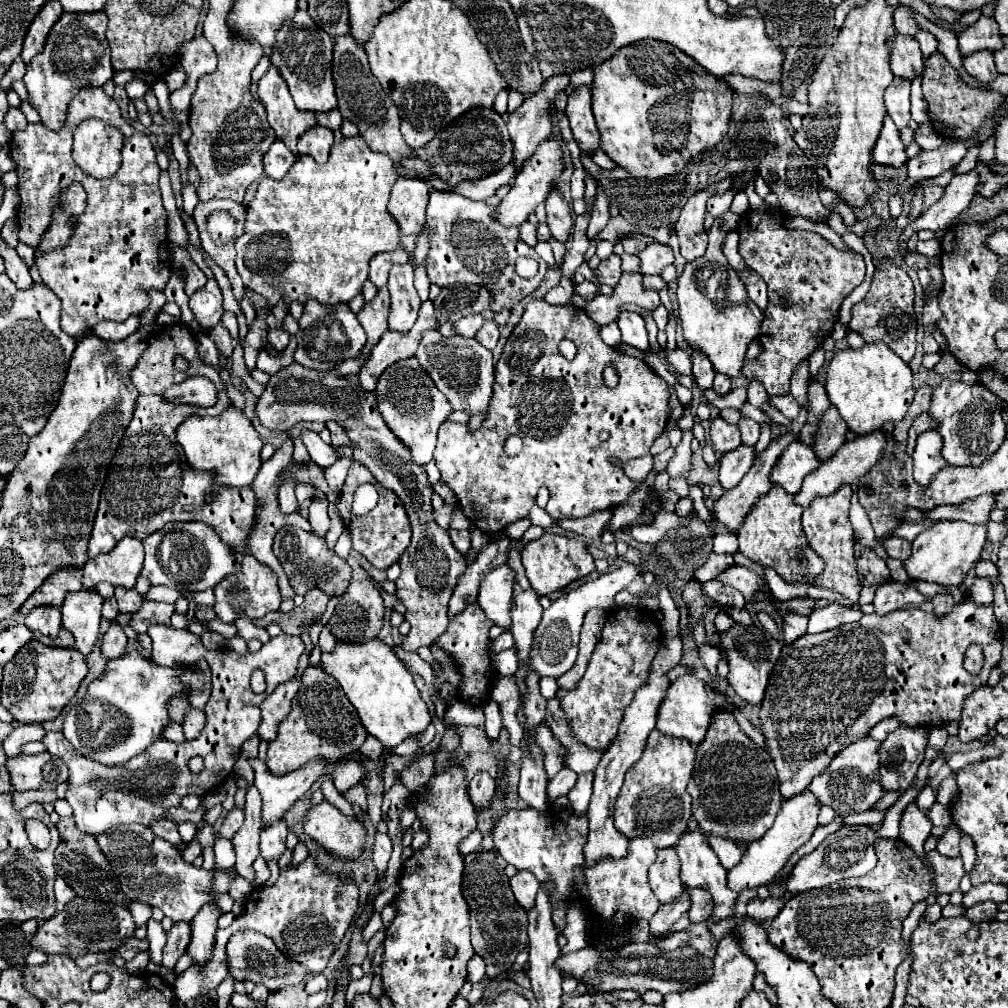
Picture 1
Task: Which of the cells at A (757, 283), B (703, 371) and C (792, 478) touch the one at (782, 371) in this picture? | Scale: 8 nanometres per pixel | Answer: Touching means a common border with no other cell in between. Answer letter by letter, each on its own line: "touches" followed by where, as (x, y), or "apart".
A: touches (765, 283)
B: apart
C: apart

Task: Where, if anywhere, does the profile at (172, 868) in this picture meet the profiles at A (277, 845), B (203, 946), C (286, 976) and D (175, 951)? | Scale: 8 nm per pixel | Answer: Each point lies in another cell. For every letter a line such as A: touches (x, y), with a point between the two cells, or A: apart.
A: apart
B: touches (203, 906)
C: apart
D: touches (183, 920)

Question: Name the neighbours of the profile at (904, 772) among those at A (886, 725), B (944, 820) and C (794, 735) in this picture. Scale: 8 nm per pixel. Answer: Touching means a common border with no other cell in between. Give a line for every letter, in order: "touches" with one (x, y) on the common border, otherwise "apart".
A: touches (891, 731)
B: apart
C: touches (914, 726)

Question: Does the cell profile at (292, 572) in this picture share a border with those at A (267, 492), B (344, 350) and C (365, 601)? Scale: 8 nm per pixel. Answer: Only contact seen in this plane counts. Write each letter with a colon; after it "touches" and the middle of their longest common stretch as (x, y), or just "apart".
A: touches (277, 558)
B: apart
C: touches (350, 579)

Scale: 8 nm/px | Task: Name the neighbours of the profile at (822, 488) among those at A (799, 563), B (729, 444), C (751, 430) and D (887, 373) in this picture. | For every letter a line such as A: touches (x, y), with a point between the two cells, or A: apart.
A: touches (797, 503)
B: apart
C: apart
D: touches (869, 433)

